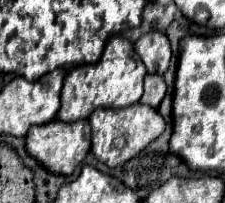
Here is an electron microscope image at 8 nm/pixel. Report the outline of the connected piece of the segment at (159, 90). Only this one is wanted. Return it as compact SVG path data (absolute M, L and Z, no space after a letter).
M148 74L148 76L144 78L144 94L142 94L140 102L158 108L158 104L160 104L162 98L164 98L164 94L166 94L164 78L158 76L158 74Z

